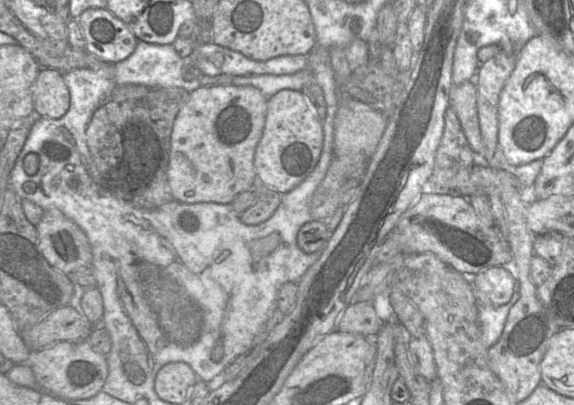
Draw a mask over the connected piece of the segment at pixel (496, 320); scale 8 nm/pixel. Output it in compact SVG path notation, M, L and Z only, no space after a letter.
M514 282L514 290L508 303L499 307L489 304L478 304L478 324L482 334L482 340L487 347L494 345L501 337L507 316L511 307L520 296L519 282Z

